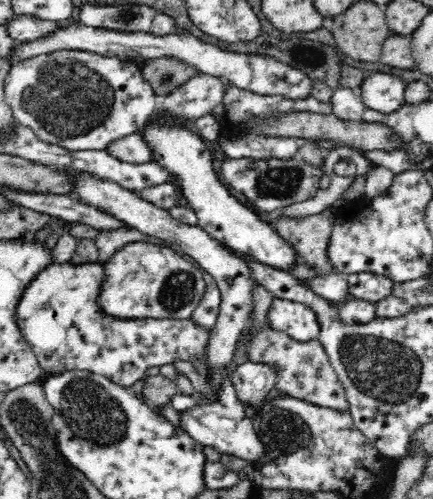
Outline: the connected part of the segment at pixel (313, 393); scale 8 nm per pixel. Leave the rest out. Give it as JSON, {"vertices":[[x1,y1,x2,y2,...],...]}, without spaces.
{"vertices":[[267,325,260,334,250,340,248,358,252,362,267,362,277,368,278,378,274,392,306,401,311,405,348,411,349,402,343,384,332,368,322,343,317,339,308,342,292,341,282,332,275,332]]}

